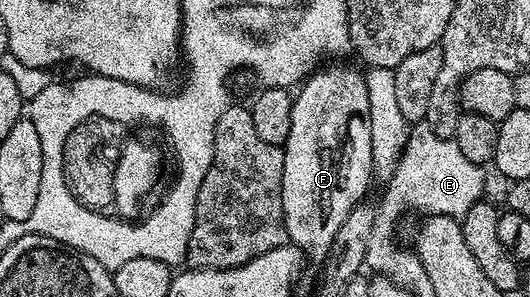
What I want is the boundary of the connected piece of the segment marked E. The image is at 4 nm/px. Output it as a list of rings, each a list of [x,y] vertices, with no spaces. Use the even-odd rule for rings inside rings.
[[[420,122],[411,126],[408,133],[408,141],[400,153],[400,161],[392,173],[390,179],[385,180],[384,187],[386,192],[382,195],[382,203],[377,204],[378,216],[376,225],[372,229],[372,240],[375,244],[386,243],[394,235],[394,226],[398,223],[398,218],[405,211],[419,211],[419,216],[427,215],[447,215],[456,220],[461,220],[463,215],[472,209],[485,195],[486,191],[486,170],[487,168],[480,163],[468,161],[464,153],[460,153],[460,145],[456,145],[453,139],[445,139],[432,133],[432,129],[427,123]]]

